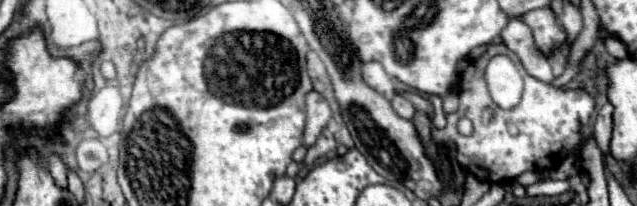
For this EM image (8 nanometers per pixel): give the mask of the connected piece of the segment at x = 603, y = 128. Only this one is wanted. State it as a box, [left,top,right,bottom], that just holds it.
[594,104,612,154]

